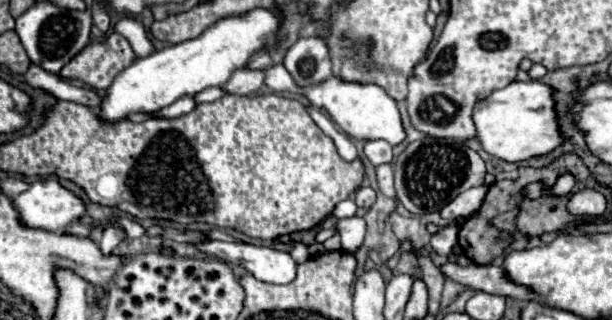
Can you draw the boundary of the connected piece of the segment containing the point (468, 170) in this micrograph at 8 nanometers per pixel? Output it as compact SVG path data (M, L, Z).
M419 139L395 159L393 169L397 199L409 213L417 217L441 211L459 193L481 185L485 179L485 161L479 157L477 151L469 149L457 139Z

